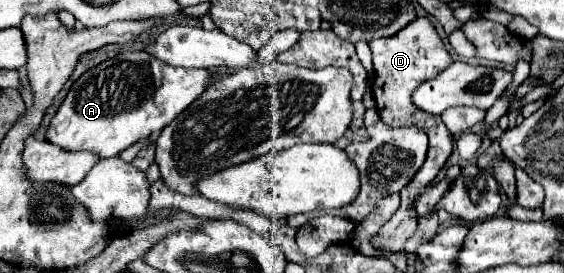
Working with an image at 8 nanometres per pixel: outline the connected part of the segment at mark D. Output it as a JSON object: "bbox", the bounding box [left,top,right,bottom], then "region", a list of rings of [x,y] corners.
{"bbox":[369,16,453,252],"region":[[[427,16],[417,18],[415,22],[411,22],[411,26],[405,26],[403,30],[399,30],[399,34],[393,34],[391,38],[377,38],[375,42],[369,44],[369,48],[373,52],[373,68],[375,68],[375,76],[373,76],[373,82],[371,82],[371,94],[373,94],[375,106],[379,110],[379,116],[383,118],[383,122],[387,126],[393,126],[393,128],[413,124],[413,126],[423,128],[429,136],[427,162],[415,174],[413,182],[401,192],[401,208],[395,212],[395,216],[389,220],[389,224],[385,224],[383,230],[379,232],[381,236],[385,236],[383,250],[399,252],[399,250],[405,248],[405,240],[417,232],[419,216],[417,216],[415,208],[411,208],[411,206],[415,206],[417,196],[425,188],[431,186],[431,182],[435,180],[435,176],[439,174],[439,170],[445,166],[445,162],[449,160],[449,156],[453,152],[453,134],[445,128],[445,124],[439,116],[433,116],[433,114],[427,114],[427,112],[419,110],[411,102],[411,92],[415,92],[419,84],[435,78],[447,66],[451,66],[453,58],[447,52],[443,40],[439,38],[435,26],[431,24],[431,20]]]}

